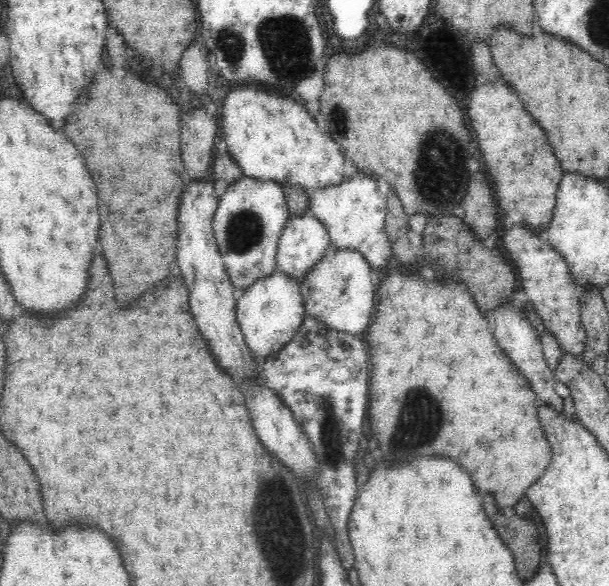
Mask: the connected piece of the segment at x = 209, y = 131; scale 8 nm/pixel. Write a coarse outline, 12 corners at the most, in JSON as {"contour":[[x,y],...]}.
{"contour":[[206,109],[181,115],[186,177],[207,179],[217,123]]}

